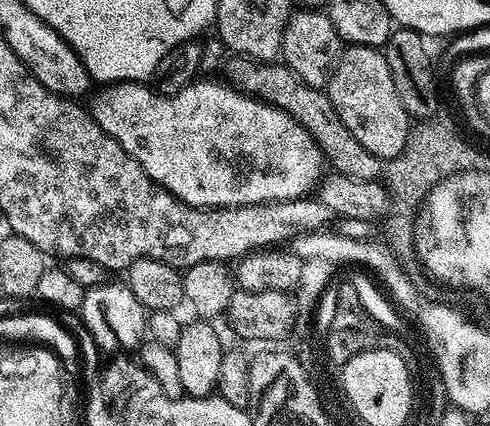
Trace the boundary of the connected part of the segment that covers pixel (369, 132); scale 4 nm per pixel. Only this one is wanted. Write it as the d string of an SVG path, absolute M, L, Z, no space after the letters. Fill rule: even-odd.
M346 46L329 77L327 94L331 105L335 105L335 113L339 113L339 121L351 129L351 137L355 137L355 141L359 141L367 153L375 153L375 157L382 161L394 159L403 153L411 116L399 101L399 93L395 93L395 81L391 77L384 50Z

